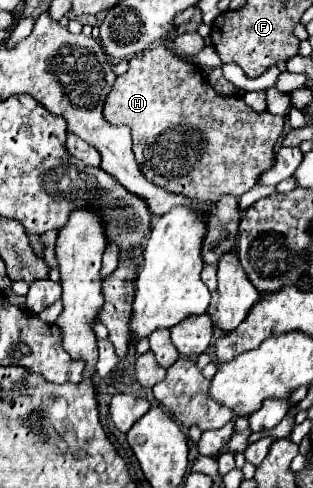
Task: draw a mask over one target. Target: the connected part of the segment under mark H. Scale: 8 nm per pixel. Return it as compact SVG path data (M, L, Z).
M153 45L151 49L147 49L145 53L139 53L135 55L131 61L129 61L129 71L125 75L119 75L109 97L107 97L107 103L105 103L105 119L111 123L111 125L129 125L131 127L131 133L133 133L133 153L135 153L135 159L137 163L141 165L141 171L149 177L149 181L153 181L155 185L171 191L171 193L181 193L185 197L191 197L191 199L199 199L199 201L217 201L219 197L223 195L233 195L233 197L241 197L245 191L249 191L253 185L259 183L261 179L261 173L265 173L273 161L275 161L275 143L279 139L279 135L283 133L283 117L279 115L271 115L269 111L263 111L263 113L255 113L245 101L243 101L243 95L219 95L209 83L207 79L203 77L201 69L197 73L197 67L191 65L191 63L185 63L181 61L179 57L171 55L163 45Z

